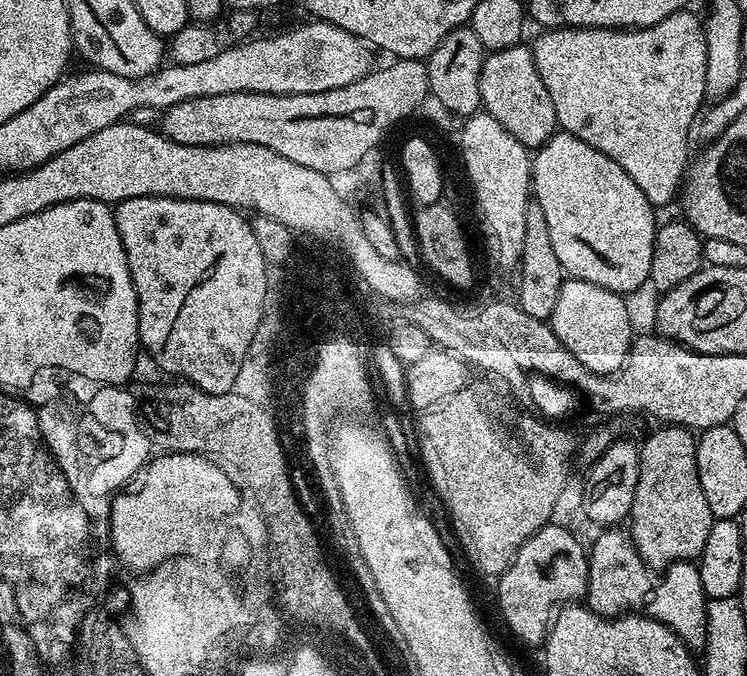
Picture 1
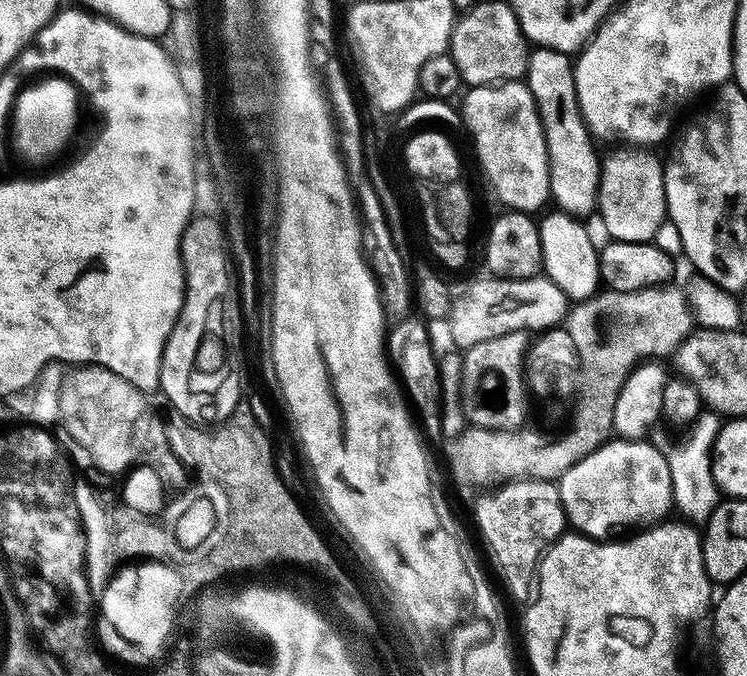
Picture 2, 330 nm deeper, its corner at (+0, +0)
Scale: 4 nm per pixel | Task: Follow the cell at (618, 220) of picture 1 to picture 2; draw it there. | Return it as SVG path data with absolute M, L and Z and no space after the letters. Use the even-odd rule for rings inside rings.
M537 47L528 58L528 75L526 83L536 103L540 121L544 127L544 137L548 147L548 187L553 201L557 200L559 207L564 210L576 210L580 204L580 196L595 197L600 190L600 174L602 160L596 157L596 148L592 145L593 133L584 116L580 112L580 103L576 93L576 69L567 52L556 52L552 48Z

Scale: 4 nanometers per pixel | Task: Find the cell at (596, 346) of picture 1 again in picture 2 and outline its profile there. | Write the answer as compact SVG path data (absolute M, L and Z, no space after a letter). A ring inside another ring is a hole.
M555 210L539 221L540 241L544 255L543 275L547 276L567 294L569 301L579 302L595 296L601 287L600 253L592 245L592 236L575 220L575 215L564 210Z

